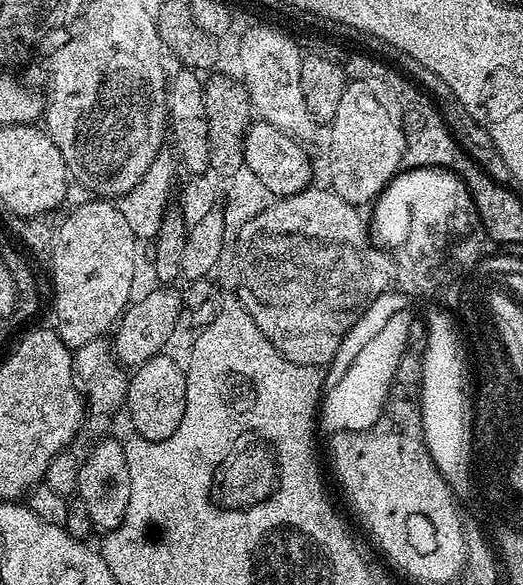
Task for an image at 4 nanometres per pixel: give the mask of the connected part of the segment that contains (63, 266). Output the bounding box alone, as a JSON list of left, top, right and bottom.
[50,200,138,348]

